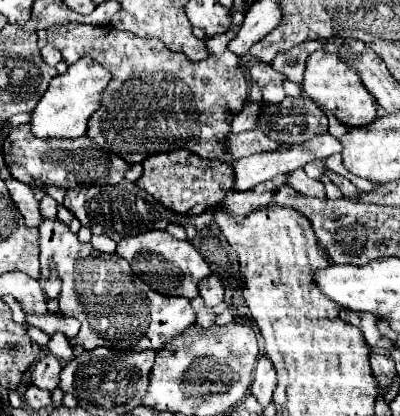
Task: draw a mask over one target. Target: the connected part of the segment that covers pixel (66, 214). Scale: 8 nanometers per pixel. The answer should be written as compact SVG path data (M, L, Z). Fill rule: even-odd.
M64 205L58 207L58 219L62 219L74 233L78 233L78 229L80 229L80 221L78 221L76 215L74 215L70 209L66 209Z

